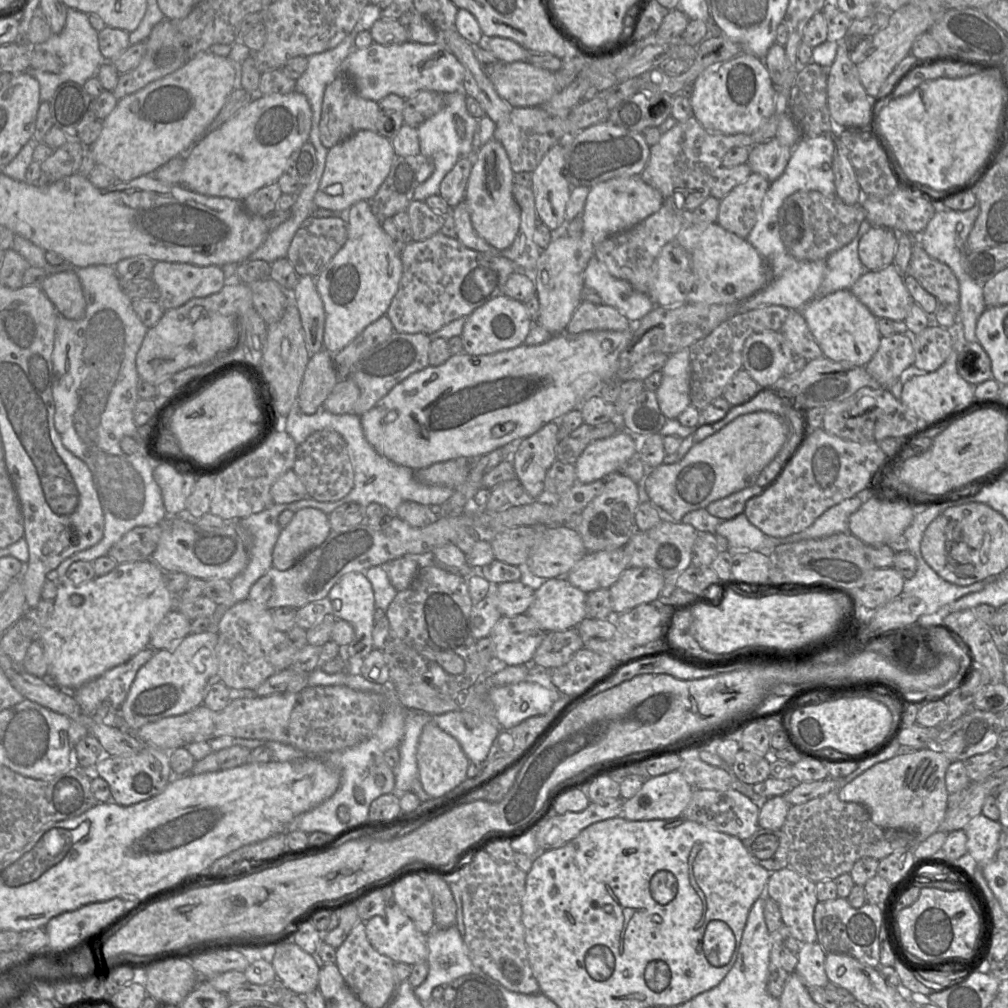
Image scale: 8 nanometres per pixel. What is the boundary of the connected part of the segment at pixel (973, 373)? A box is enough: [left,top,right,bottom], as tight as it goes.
[956,341,992,385]

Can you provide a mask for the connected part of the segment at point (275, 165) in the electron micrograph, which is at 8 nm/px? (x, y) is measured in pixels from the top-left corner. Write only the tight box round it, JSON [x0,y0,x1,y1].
[180,91,312,201]

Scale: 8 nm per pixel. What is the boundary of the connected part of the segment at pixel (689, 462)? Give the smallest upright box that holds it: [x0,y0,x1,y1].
[645,411,788,521]

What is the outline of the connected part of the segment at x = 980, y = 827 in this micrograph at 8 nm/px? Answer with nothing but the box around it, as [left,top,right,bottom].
[964,814,1002,866]

